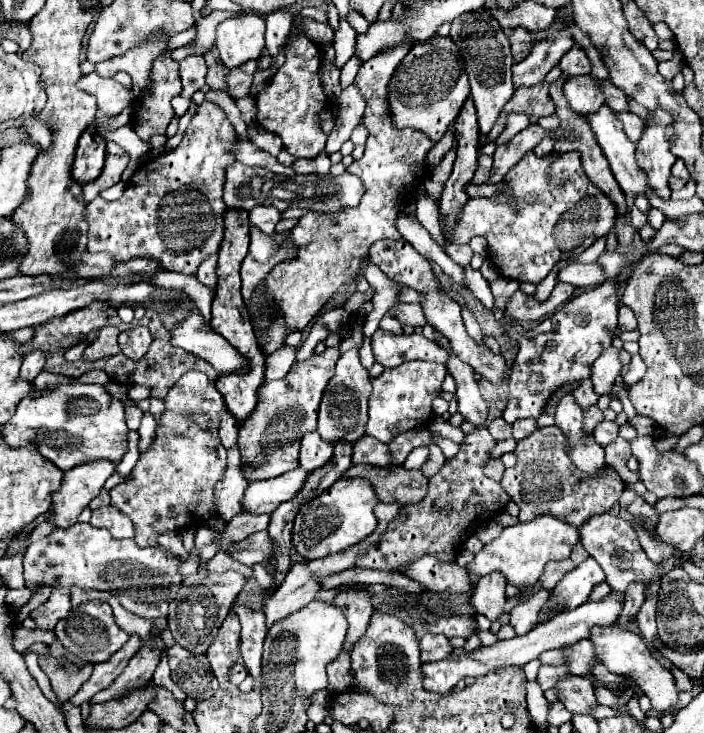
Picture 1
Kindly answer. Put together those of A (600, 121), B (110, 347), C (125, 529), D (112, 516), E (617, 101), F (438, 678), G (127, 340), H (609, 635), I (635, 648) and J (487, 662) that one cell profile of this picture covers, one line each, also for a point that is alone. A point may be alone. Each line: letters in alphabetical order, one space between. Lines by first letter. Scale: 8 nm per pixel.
A
B
C D
E
F J
G
H I

